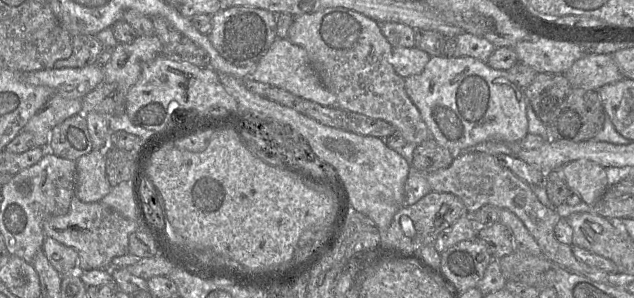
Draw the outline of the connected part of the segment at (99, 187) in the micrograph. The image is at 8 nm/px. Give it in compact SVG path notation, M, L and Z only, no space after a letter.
M93 149L76 160L75 196L80 201L100 202L111 189L103 152Z

